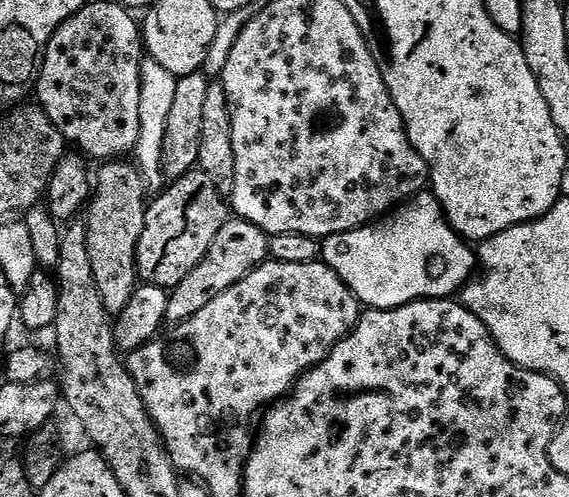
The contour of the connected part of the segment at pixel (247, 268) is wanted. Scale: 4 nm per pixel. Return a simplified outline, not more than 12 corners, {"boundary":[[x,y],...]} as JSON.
{"boundary":[[238,218],[167,298],[189,319],[269,259],[267,233]]}

